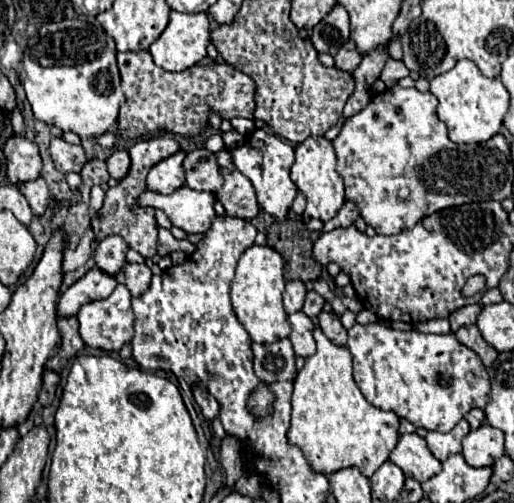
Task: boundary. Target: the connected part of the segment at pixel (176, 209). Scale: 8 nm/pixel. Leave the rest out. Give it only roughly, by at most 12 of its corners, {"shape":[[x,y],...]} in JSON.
{"shape":[[181,186],[145,190],[137,206],[161,208],[187,234],[207,232],[217,218],[215,194]]}

